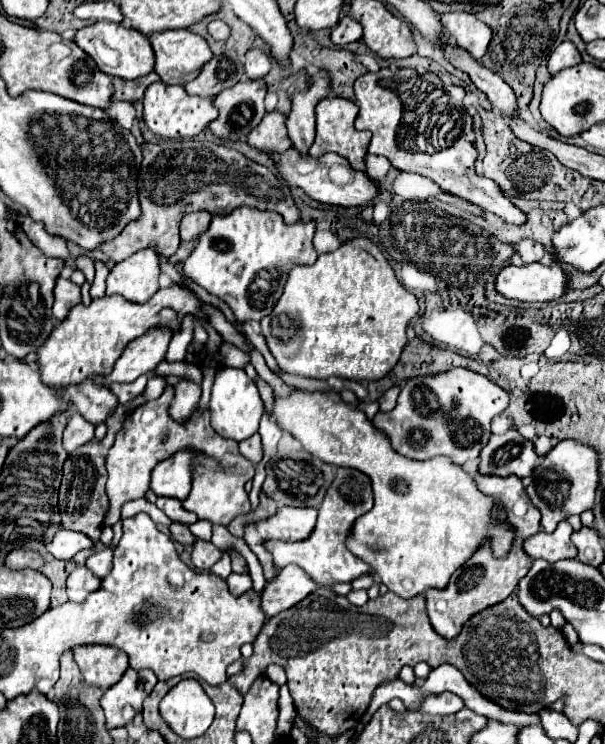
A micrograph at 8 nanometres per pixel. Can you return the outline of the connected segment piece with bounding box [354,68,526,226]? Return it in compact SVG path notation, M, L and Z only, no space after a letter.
M382 68L376 74L368 72L354 82L356 106L360 110L356 128L372 132L368 152L388 158L396 170L422 174L444 192L460 196L504 218L504 222L526 224L526 214L516 208L496 184L474 172L478 152L474 144L466 142L466 132L472 130L472 118L464 110L464 94L464 88L444 84L442 78L432 72L418 74L414 68L400 68L396 72Z

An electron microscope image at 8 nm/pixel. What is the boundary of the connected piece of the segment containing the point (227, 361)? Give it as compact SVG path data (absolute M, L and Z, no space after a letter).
M228 342L220 346L220 352L224 356L224 365L227 367L243 368L250 362L248 354Z

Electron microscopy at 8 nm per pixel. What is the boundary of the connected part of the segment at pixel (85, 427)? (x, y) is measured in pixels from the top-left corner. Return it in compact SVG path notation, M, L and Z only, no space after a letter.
M74 414L68 418L68 424L64 428L64 438L62 438L62 446L64 450L70 454L74 452L78 446L90 442L94 434L94 426L90 422L86 422L84 418L80 418L80 414Z

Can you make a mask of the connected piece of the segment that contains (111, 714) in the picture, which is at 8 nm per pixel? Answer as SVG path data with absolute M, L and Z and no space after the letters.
M126 670L122 680L118 684L114 684L112 688L108 688L104 692L104 696L100 698L100 706L104 710L106 716L106 726L108 728L118 728L118 726L126 726L126 720L122 718L122 710L126 706L132 706L136 712L142 710L142 702L144 698L152 692L152 686L156 684L156 676L152 674L152 670Z

